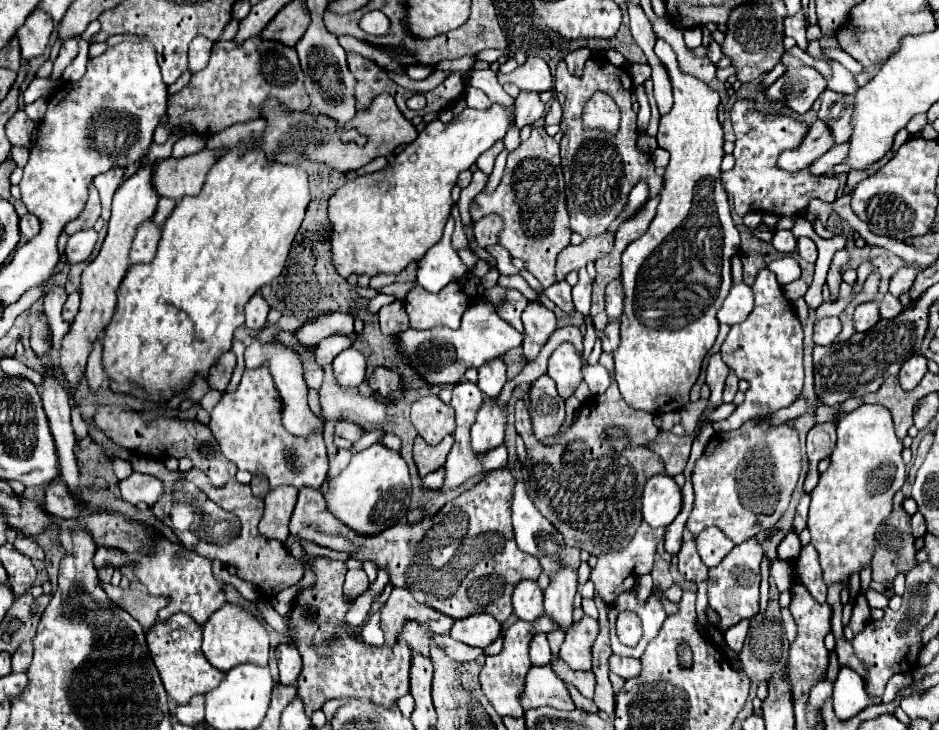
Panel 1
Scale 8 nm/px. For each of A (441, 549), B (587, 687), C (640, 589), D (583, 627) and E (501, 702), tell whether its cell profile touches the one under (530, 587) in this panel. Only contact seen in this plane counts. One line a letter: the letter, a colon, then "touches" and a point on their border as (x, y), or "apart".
A: touches (514, 588)
B: apart
C: apart
D: apart
E: touches (532, 620)

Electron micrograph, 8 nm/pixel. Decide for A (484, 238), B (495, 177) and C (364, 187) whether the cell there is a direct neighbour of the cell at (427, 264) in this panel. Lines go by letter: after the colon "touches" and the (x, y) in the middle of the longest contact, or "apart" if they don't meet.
A: apart
B: apart
C: touches (437, 241)

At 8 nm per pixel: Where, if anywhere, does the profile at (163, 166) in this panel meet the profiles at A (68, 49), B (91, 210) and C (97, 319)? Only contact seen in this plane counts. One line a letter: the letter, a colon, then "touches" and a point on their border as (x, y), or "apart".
A: apart
B: apart
C: touches (151, 182)

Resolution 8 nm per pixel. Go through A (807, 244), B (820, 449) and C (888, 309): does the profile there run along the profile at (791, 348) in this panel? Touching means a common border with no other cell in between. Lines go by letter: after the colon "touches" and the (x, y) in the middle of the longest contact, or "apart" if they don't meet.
A: apart
B: apart
C: apart

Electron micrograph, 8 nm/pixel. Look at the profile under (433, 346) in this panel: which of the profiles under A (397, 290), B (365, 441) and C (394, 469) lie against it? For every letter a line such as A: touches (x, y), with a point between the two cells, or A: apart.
A: apart
B: apart
C: apart

